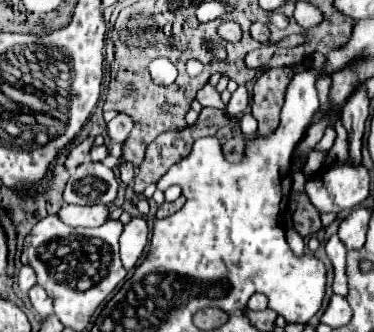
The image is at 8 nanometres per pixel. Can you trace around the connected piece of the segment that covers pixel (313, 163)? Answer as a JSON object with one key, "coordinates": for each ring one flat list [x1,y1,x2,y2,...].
{"coordinates":[[312,150,312,152,308,154,306,164,304,164,304,170,302,170,304,176,306,176,306,180,310,180,310,178,320,170,320,164,322,164,324,154,326,154,326,152,318,152,318,150]]}

